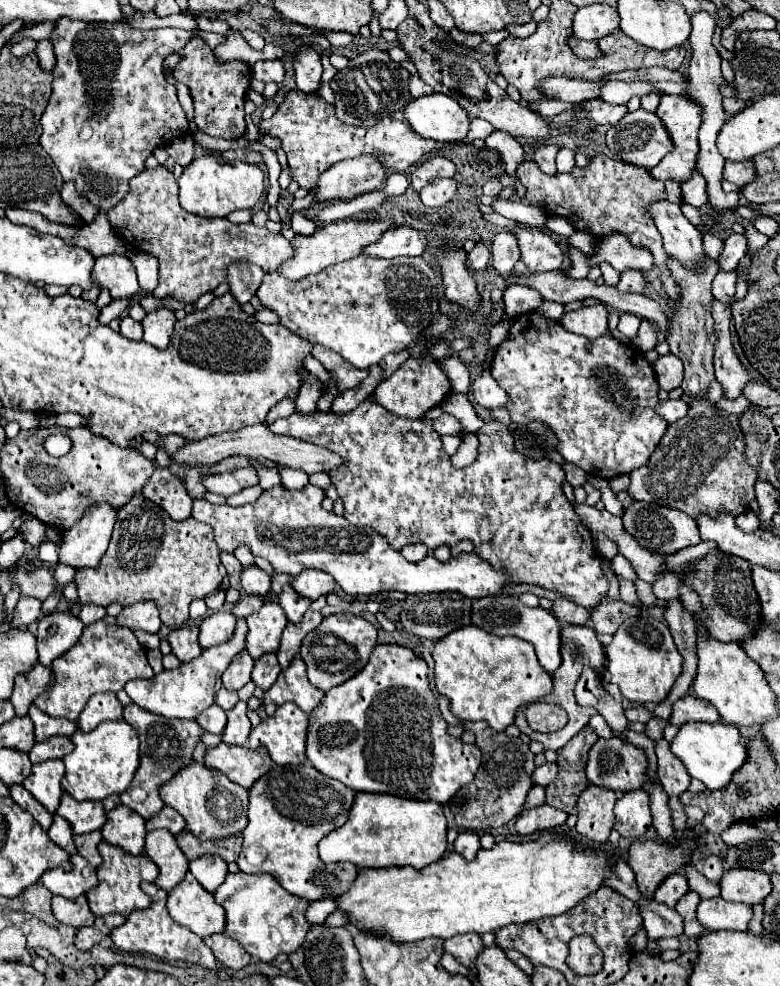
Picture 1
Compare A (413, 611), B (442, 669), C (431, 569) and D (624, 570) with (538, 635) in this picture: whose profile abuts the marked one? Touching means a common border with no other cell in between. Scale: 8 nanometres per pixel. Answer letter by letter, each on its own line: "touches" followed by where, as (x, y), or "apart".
A: touches (471, 612)
B: touches (519, 638)
C: touches (485, 595)
D: apart

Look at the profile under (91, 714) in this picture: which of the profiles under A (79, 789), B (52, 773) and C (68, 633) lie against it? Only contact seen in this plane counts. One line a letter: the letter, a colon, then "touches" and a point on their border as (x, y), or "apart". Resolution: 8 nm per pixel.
A: touches (98, 725)
B: apart
C: apart

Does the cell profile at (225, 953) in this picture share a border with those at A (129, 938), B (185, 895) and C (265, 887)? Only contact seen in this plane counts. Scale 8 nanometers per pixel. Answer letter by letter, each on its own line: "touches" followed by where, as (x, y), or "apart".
A: touches (210, 950)
B: touches (214, 933)
C: touches (238, 943)

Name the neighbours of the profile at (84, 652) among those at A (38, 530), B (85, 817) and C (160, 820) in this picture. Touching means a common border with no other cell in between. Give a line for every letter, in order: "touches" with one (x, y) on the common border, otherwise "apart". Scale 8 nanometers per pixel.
A: apart
B: apart
C: apart

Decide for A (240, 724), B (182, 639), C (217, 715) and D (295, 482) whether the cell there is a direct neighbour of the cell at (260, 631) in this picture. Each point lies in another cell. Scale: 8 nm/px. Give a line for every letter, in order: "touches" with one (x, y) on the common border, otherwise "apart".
A: apart
B: apart
C: apart
D: apart

